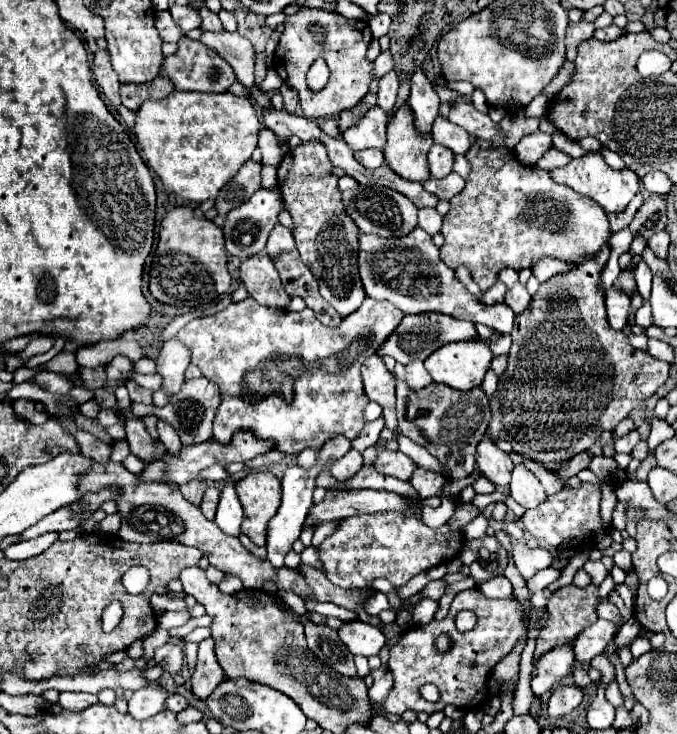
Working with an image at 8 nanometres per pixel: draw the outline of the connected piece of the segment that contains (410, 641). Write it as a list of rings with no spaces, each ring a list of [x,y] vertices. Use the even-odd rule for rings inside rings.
[[[470,588],[464,592],[458,592],[454,596],[454,602],[450,606],[450,612],[444,620],[432,620],[430,624],[418,626],[412,624],[408,630],[402,632],[400,640],[396,646],[390,650],[390,660],[388,668],[394,676],[394,688],[390,690],[388,698],[382,704],[374,704],[374,712],[388,712],[388,714],[402,714],[404,710],[414,710],[414,712],[438,712],[444,710],[446,704],[454,704],[458,708],[480,708],[486,704],[488,694],[486,694],[486,682],[492,666],[500,662],[506,654],[514,650],[518,644],[520,636],[526,632],[532,632],[542,626],[546,626],[548,620],[548,610],[538,610],[532,602],[530,608],[526,608],[516,594],[504,600],[490,600],[480,594],[480,590]],[[462,610],[472,610],[476,614],[476,626],[470,632],[458,632],[454,618]],[[446,634],[450,638],[450,648],[446,652],[436,650],[436,640],[438,636]],[[420,684],[434,684],[440,690],[440,700],[438,702],[428,702],[418,694]]]

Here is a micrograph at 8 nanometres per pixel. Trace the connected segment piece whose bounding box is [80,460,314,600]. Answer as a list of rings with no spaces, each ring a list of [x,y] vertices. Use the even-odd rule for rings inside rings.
[[[108,462],[106,466],[94,464],[92,470],[86,472],[86,476],[80,482],[80,494],[86,494],[88,490],[100,490],[102,486],[120,486],[120,498],[116,500],[118,512],[122,514],[122,528],[118,536],[128,542],[162,542],[162,540],[176,540],[186,546],[200,548],[202,554],[210,560],[212,566],[220,568],[226,574],[236,574],[246,590],[262,590],[266,580],[272,580],[278,588],[278,592],[294,592],[300,598],[314,600],[314,594],[310,588],[306,588],[306,580],[302,580],[302,572],[296,568],[282,566],[276,570],[266,558],[254,556],[250,550],[246,550],[238,538],[226,536],[220,532],[220,528],[206,520],[202,516],[202,510],[194,504],[190,504],[186,498],[182,498],[180,490],[176,486],[168,484],[156,484],[156,482],[140,482],[134,474],[130,474],[122,464]]]

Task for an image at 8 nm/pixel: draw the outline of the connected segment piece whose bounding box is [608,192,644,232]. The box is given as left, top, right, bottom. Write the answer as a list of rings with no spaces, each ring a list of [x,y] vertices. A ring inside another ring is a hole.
[[[638,192],[638,196],[634,196],[634,200],[626,206],[626,210],[622,210],[622,212],[618,212],[618,214],[614,214],[614,212],[612,212],[612,214],[608,214],[608,220],[610,220],[610,226],[612,226],[612,230],[614,230],[614,232],[618,232],[618,230],[626,228],[626,226],[632,222],[634,212],[640,208],[642,200],[644,200],[644,196]]]

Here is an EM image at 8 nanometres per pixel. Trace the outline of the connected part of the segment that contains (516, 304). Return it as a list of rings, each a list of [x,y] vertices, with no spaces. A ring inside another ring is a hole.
[[[514,284],[506,292],[506,298],[504,298],[504,302],[514,310],[514,314],[522,314],[530,306],[530,300],[532,300],[532,296],[528,294],[528,290],[522,284]]]

